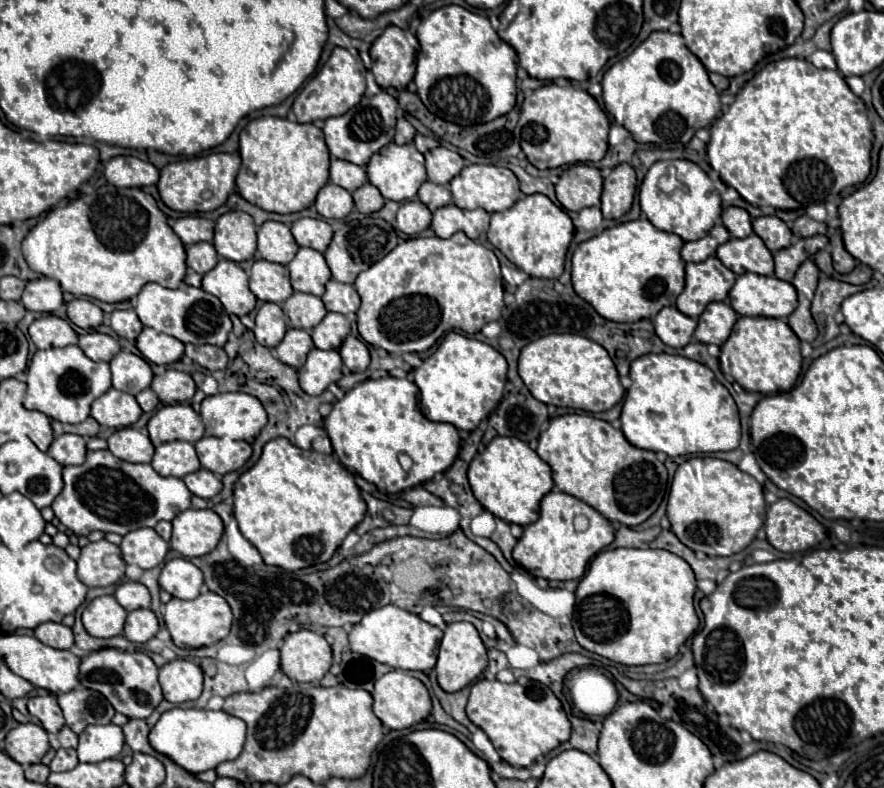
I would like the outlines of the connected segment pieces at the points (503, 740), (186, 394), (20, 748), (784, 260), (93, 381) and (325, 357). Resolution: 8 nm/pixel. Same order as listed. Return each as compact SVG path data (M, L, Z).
M487 678L475 682L467 702L467 716L475 726L485 730L495 750L513 766L531 766L539 756L545 756L571 736L571 724L559 698L549 686L533 682L503 684Z
M167 370L161 376L153 378L151 390L159 396L163 404L175 404L191 400L195 394L195 382L189 374L179 370Z
M31 722L19 724L5 738L5 752L23 766L41 762L47 750L49 750L47 732Z
M800 243L783 248L783 250L775 252L773 256L775 256L775 276L785 282L793 280L799 264L808 258L807 252Z
M79 346L37 350L27 370L27 396L23 406L39 410L53 420L79 424L89 416L91 402L111 388L111 372L107 362L93 362L83 356Z
M313 348L307 356L307 362L299 370L299 384L307 394L319 396L343 376L341 370L343 370L343 360L337 350L325 352Z

